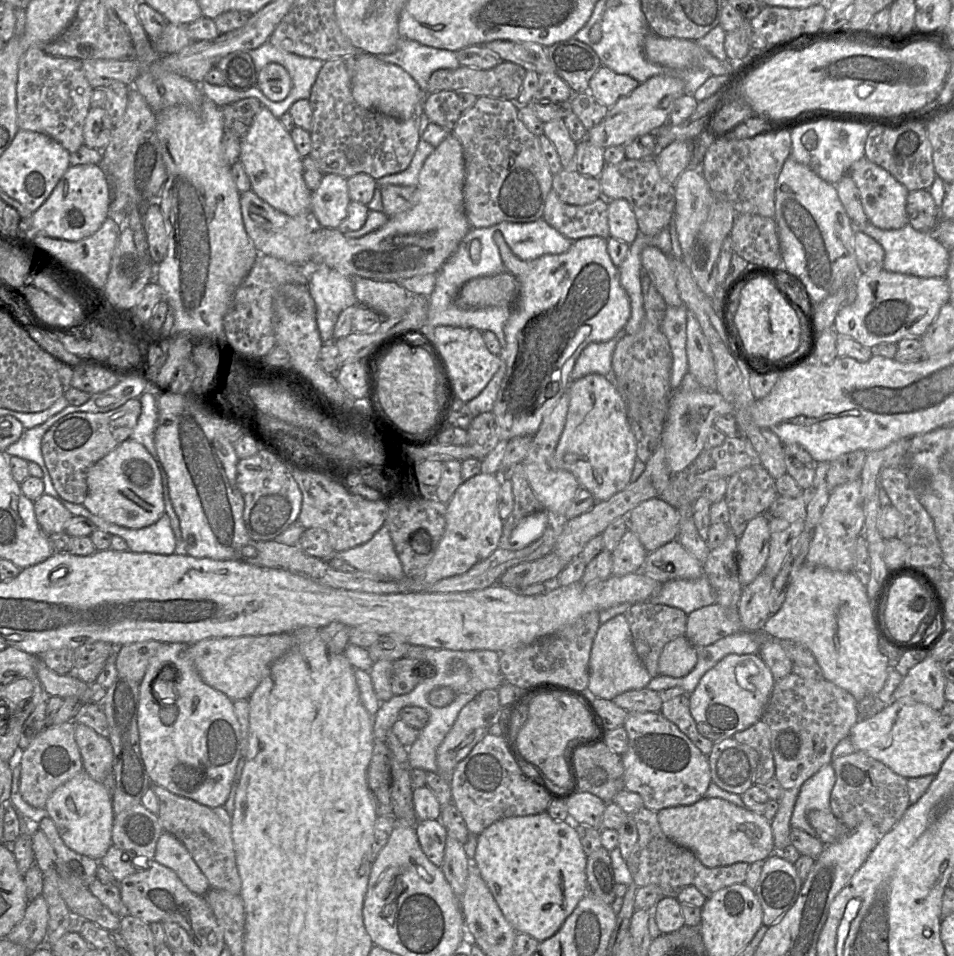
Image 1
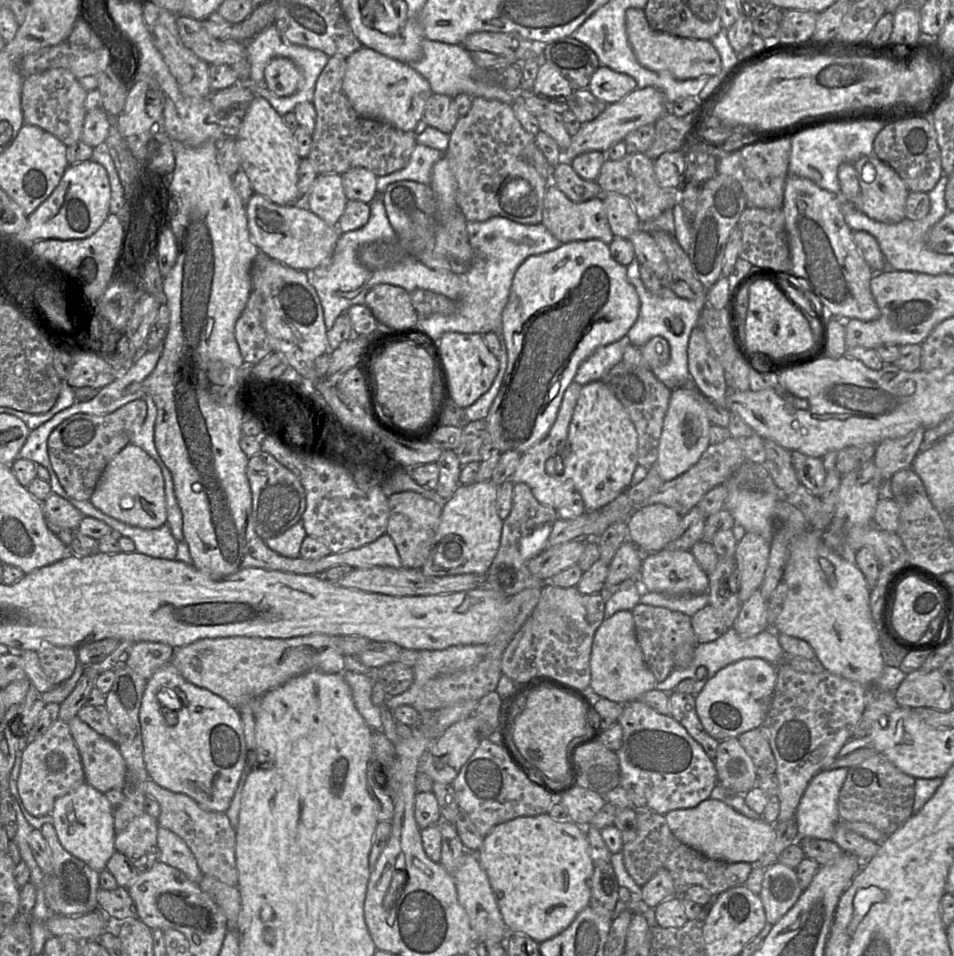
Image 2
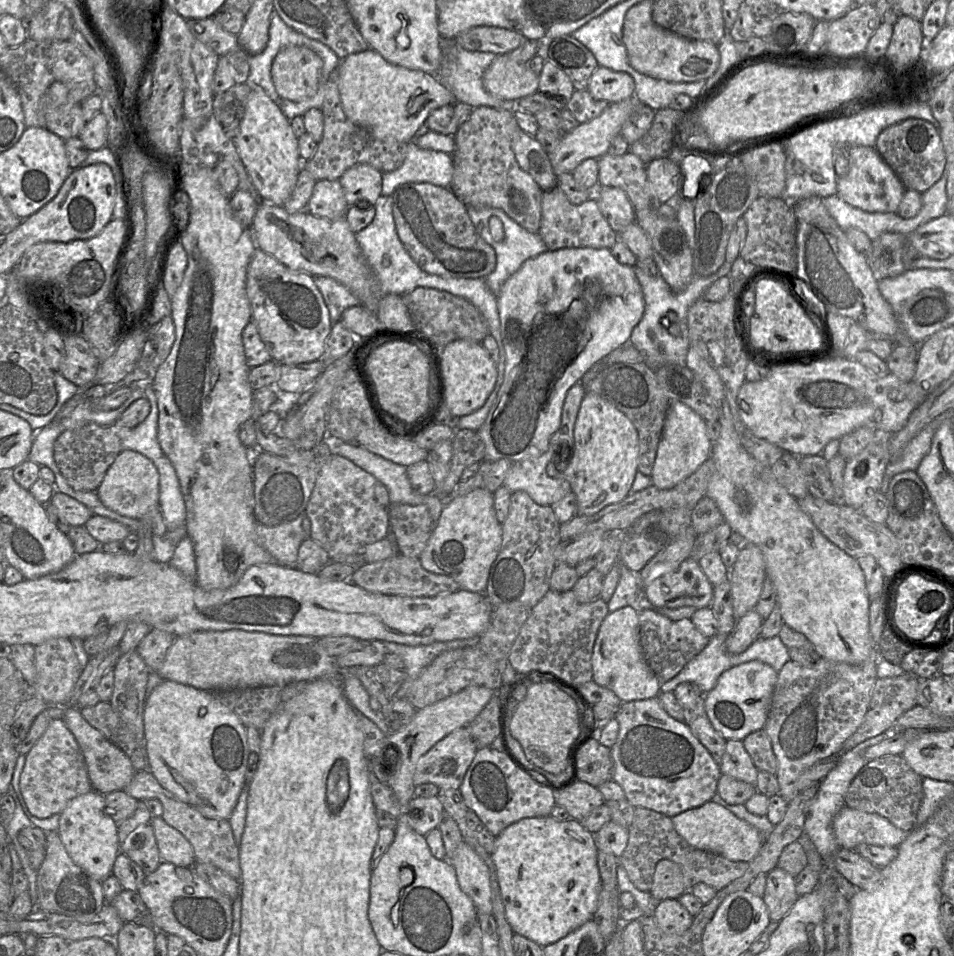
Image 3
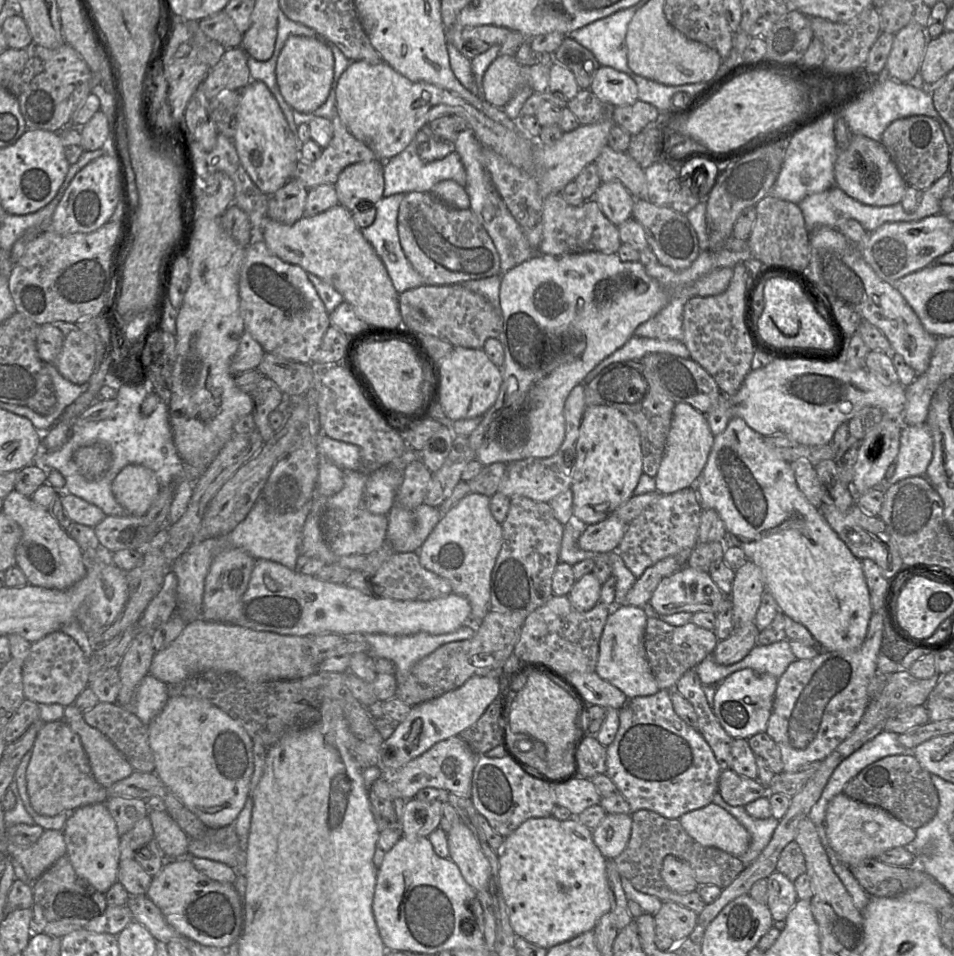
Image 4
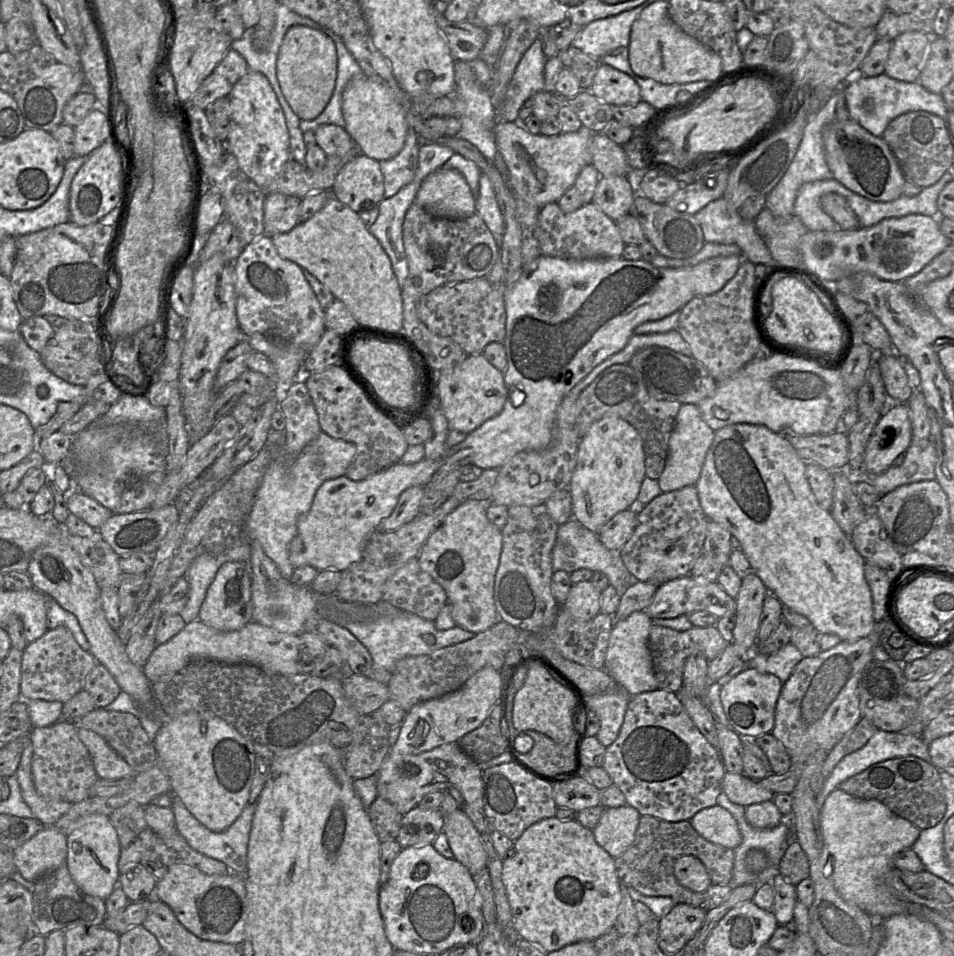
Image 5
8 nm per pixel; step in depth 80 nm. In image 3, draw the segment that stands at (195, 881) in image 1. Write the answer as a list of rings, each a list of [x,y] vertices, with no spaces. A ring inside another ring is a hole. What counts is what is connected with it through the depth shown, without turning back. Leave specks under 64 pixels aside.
[[[161,816],[152,817],[159,856],[162,861],[180,867],[192,867],[196,858],[188,840],[175,828],[168,825]]]

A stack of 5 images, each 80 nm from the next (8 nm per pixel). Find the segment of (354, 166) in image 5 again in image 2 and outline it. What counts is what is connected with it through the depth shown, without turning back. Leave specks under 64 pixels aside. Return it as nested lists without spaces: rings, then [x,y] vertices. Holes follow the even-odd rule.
[[[356,167],[342,174],[342,185],[349,201],[357,200],[372,203],[377,196],[377,179],[373,172]]]

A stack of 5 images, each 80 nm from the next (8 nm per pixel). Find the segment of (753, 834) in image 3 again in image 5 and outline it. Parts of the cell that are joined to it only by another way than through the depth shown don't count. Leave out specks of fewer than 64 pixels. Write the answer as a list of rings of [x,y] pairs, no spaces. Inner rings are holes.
[[[718,804],[700,810],[689,821],[699,835],[714,844],[735,849],[742,841],[737,821]]]

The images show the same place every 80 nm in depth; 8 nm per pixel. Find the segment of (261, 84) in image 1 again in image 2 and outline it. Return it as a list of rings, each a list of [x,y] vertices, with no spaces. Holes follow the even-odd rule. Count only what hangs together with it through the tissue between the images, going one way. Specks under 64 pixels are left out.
[[[284,57],[273,58],[264,70],[266,87],[279,97],[288,97],[297,92],[304,84],[298,66]]]

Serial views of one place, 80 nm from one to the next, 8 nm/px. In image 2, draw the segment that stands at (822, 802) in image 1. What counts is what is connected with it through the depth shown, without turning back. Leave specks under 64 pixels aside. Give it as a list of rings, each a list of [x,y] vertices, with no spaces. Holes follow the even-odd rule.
[[[845,767],[824,769],[809,782],[795,813],[799,838],[833,841],[836,825],[842,821],[837,803],[847,773]]]

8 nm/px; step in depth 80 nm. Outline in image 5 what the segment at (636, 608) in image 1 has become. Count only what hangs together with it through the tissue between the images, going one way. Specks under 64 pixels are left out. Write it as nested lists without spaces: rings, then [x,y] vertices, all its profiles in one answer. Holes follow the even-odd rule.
[[[651,624],[649,631],[649,650],[658,688],[679,691],[683,686],[683,672],[687,658],[692,654],[702,654],[708,661],[719,655],[728,645],[716,625],[708,627],[693,626],[689,630],[678,631],[669,627]]]

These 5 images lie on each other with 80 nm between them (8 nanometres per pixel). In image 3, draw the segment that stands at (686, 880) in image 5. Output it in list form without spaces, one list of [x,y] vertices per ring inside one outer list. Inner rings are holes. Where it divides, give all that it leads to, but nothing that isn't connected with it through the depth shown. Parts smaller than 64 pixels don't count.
[[[667,859],[659,861],[653,875],[650,895],[660,902],[678,899],[687,891],[680,866]]]

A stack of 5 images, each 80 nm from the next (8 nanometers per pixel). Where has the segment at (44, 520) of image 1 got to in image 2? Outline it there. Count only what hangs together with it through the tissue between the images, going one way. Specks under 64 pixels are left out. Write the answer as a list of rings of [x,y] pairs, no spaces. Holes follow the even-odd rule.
[[[53,492],[41,503],[48,524],[59,526],[63,529],[76,529],[85,517],[68,500]]]

